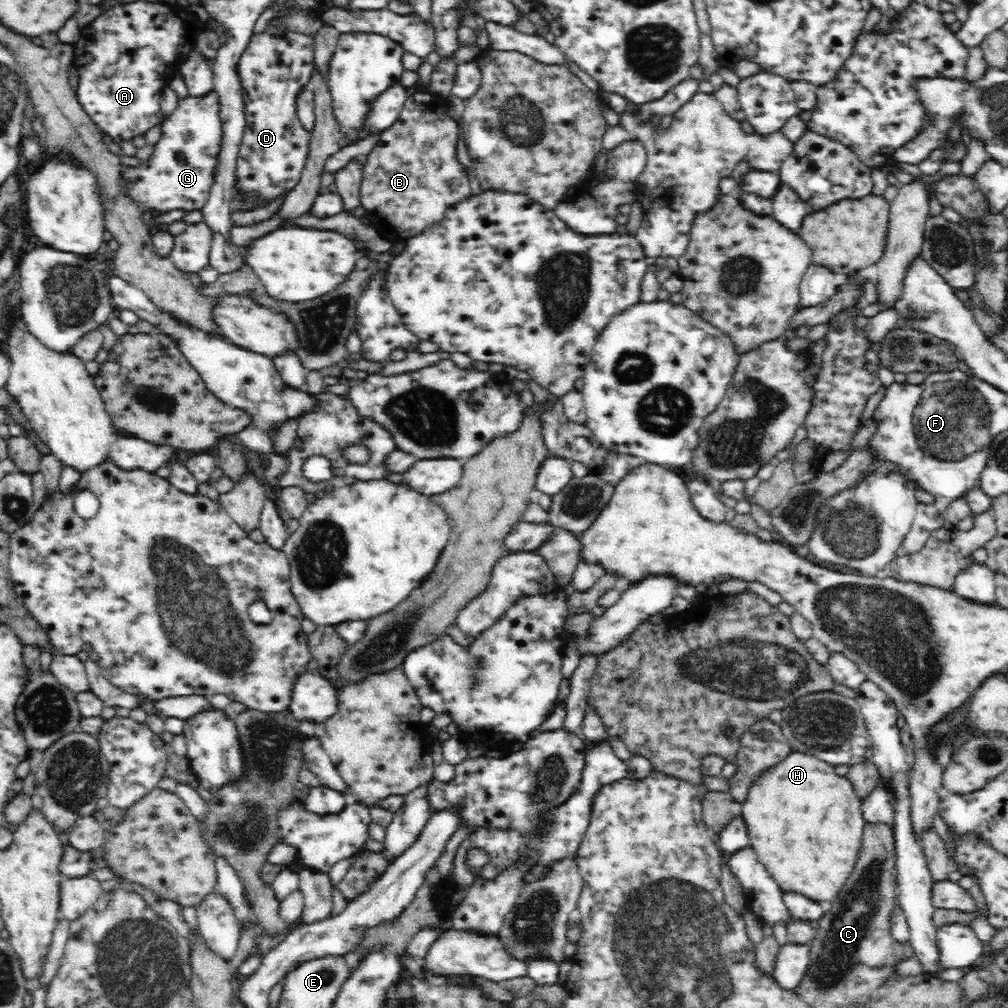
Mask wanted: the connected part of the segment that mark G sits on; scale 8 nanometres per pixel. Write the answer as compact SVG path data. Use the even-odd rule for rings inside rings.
M213 90L206 96L180 99L178 108L164 118L161 127L162 136L153 146L150 158L138 166L125 166L125 188L151 213L201 209L208 200L214 180L222 138L217 92Z

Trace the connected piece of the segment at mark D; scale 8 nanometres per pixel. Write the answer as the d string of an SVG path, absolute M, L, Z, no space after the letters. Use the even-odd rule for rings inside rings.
M268 26L264 32L253 34L244 54L240 56L236 69L239 70L238 75L246 96L246 126L237 156L235 192L245 202L255 202L262 207L284 196L300 182L309 157L311 133L298 118L296 95L310 80L314 64L313 37L291 33L275 26Z

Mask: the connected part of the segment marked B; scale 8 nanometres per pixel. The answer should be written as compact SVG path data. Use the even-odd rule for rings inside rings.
M411 92L404 108L390 128L380 132L378 144L366 155L360 183L361 205L367 210L369 223L385 237L399 236L405 241L437 225L446 210L472 195L468 174L458 162L456 148L461 138L461 125L447 114L446 106L436 102L430 93Z

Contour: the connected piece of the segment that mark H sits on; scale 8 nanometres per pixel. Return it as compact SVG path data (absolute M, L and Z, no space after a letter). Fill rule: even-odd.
M792 751L752 780L746 798L741 802L740 818L746 825L751 848L768 874L780 884L780 889L802 894L828 906L837 899L859 857L866 826L861 801L849 779L836 774L834 765L810 754Z

